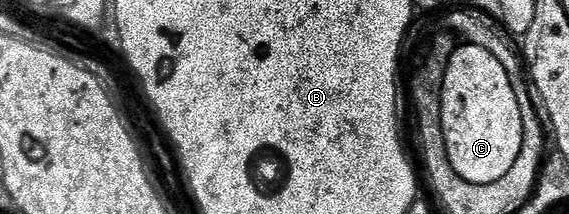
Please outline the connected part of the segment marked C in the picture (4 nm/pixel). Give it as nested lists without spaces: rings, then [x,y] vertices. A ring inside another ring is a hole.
[[[474,43],[458,46],[443,72],[442,129],[451,168],[455,169],[463,181],[471,181],[475,185],[491,185],[491,181],[499,181],[510,171],[511,165],[515,165],[515,157],[519,157],[519,149],[523,149],[523,113],[519,113],[519,101],[515,101],[511,77],[507,77],[503,65],[499,65],[499,61],[495,61],[487,49]]]

